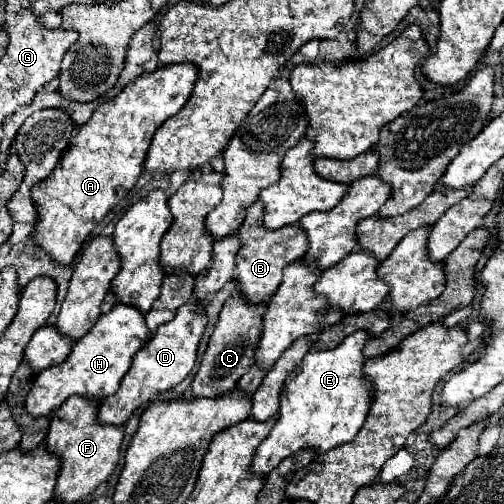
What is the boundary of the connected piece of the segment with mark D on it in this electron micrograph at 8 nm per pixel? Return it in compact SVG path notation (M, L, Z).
M196 304L180 306L174 320L162 324L158 332L134 354L132 366L124 374L118 392L100 402L98 420L108 426L124 426L134 414L134 410L138 410L142 404L148 404L156 400L162 392L168 392L170 388L178 386L196 364L198 342L206 328L206 320L208 318L204 308L198 308Z

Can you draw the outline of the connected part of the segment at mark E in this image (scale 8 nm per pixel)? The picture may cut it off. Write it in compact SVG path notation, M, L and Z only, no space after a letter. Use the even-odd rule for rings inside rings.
M354 332L334 350L316 350L304 356L294 378L288 380L280 392L278 418L252 458L252 476L264 478L286 456L294 456L298 450L316 450L316 454L326 454L328 450L356 438L366 420L372 400L370 396L374 394L370 390L372 386L366 384L362 376L362 348L366 340L366 332Z

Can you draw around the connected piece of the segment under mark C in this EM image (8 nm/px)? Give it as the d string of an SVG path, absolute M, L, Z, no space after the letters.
M232 296L224 302L214 332L210 336L208 348L202 356L200 368L192 380L192 398L220 398L226 392L232 392L236 382L252 368L254 348L258 346L262 332L262 312L266 304L248 304L242 296Z

